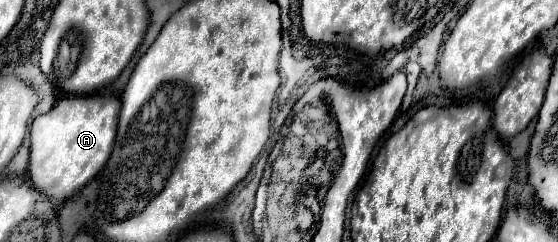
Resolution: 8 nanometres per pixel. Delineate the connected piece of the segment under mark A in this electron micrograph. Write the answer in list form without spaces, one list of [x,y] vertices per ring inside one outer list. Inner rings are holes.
[[[73,96],[61,98],[47,114],[37,116],[31,126],[31,150],[29,150],[29,178],[37,190],[47,194],[55,204],[65,202],[71,198],[79,188],[83,188],[95,174],[105,166],[109,154],[113,150],[115,134],[117,134],[117,120],[119,120],[121,100],[115,96]]]

